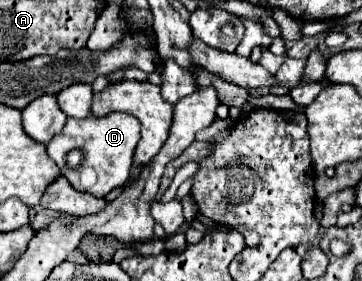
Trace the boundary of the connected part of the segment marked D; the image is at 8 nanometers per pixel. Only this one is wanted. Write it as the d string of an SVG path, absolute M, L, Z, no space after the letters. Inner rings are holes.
M112 112L102 118L96 118L96 116L88 116L82 120L68 118L60 136L54 136L46 144L46 148L50 158L58 164L62 174L70 180L70 184L76 190L88 192L92 196L106 196L110 190L128 182L132 156L134 156L138 140L140 140L140 122L136 120L136 116L126 112ZM74 148L84 152L84 160L76 168L68 168L66 156Z

